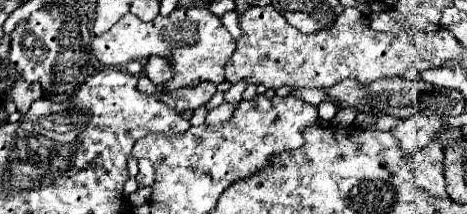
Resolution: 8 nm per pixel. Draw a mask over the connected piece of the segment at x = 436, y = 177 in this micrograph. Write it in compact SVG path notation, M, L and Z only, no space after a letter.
M430 142L428 146L416 150L412 156L412 168L418 186L436 196L446 196L442 160L444 160L444 148L438 142Z

